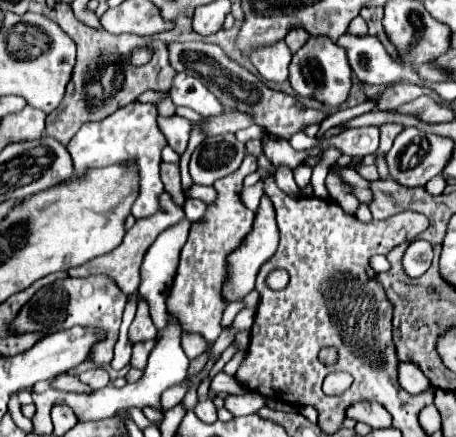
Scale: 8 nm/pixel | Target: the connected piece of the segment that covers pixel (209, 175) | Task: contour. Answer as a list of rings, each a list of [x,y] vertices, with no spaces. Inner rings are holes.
[[[234,134],[208,136],[192,152],[190,176],[194,184],[210,186],[218,178],[224,178],[238,170],[246,156],[246,146],[236,140]]]

